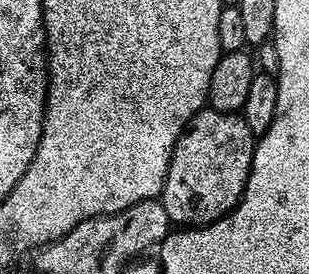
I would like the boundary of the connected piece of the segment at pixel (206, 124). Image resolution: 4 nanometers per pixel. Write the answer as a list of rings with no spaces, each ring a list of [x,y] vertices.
[[[210,106],[204,107],[203,111],[196,114],[187,124],[187,131],[175,144],[167,177],[163,183],[161,203],[172,225],[202,226],[229,215],[243,197],[243,191],[251,173],[256,143],[256,133],[249,130],[242,115],[233,112],[218,112],[216,108]]]

